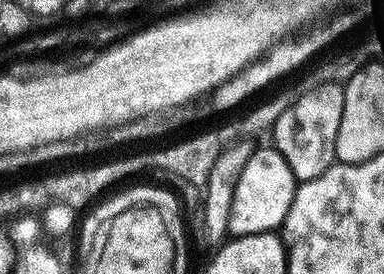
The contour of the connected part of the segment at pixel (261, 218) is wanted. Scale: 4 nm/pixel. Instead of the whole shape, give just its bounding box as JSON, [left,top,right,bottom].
[229,147,295,237]

